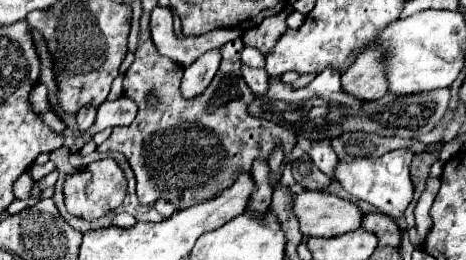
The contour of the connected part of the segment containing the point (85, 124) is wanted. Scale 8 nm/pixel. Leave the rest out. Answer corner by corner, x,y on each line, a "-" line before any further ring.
85,108
81,112
77,112
77,130
79,132
87,132
95,122
95,108

